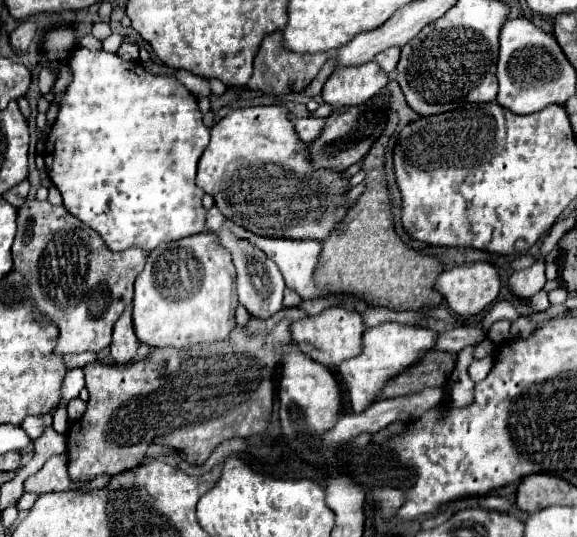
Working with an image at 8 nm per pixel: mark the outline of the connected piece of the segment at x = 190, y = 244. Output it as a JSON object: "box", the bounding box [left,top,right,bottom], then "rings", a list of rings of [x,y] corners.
{"box":[134,232,236,348],"rings":[[[214,232],[196,234],[194,238],[182,238],[182,242],[166,242],[148,254],[146,268],[136,278],[134,286],[134,330],[140,342],[152,348],[184,348],[204,342],[222,340],[234,328],[236,298],[236,270],[230,262],[230,254],[222,250]]]}

